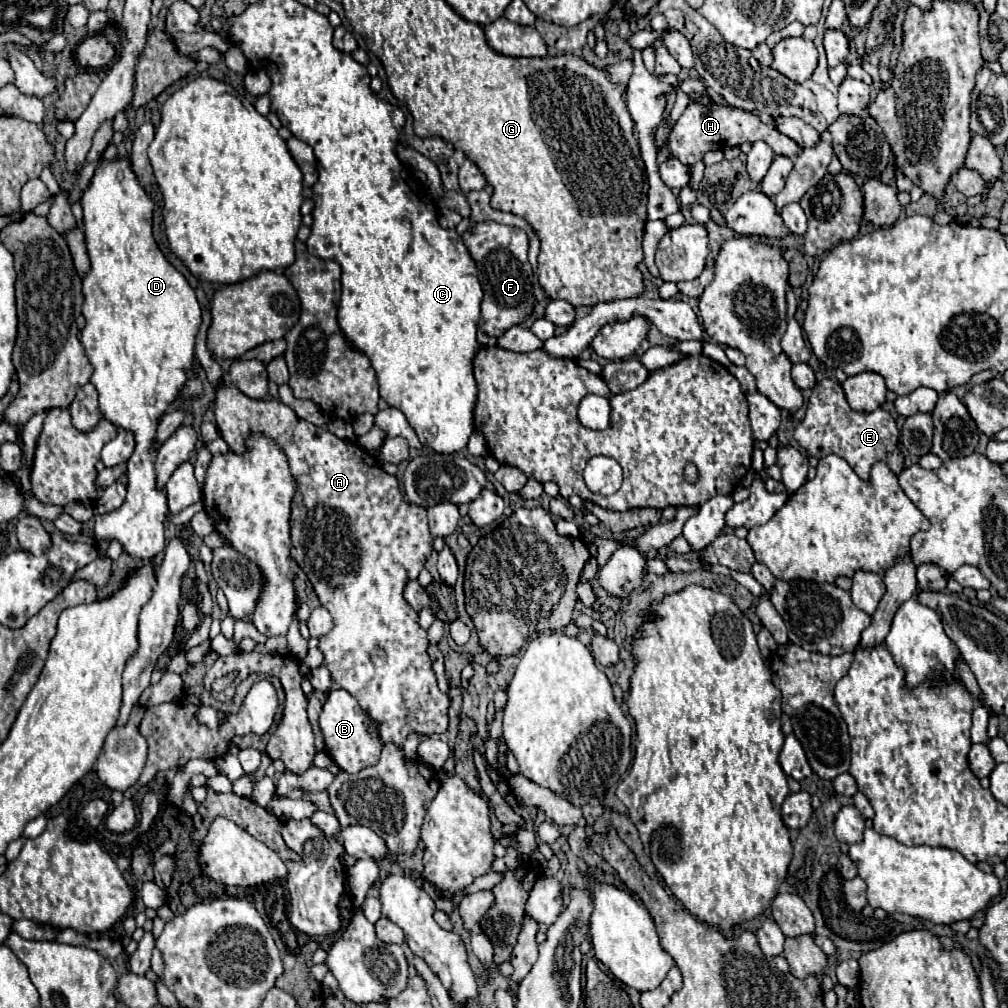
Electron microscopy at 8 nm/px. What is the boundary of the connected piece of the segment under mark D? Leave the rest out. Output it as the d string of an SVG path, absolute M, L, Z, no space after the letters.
M100 161L88 189L82 197L84 207L84 233L86 247L90 255L90 273L84 277L84 305L82 313L86 317L86 327L82 329L82 347L94 367L92 385L98 389L99 409L102 415L118 429L134 433L134 453L126 465L126 501L120 509L96 515L94 537L118 539L134 559L150 561L164 549L164 519L168 513L168 501L162 489L156 487L154 459L158 447L154 447L156 429L160 417L176 401L180 389L188 379L188 369L194 363L194 339L202 323L200 305L196 301L194 289L188 285L186 277L170 265L170 261L158 249L152 237L152 209L154 203L144 187L138 183L128 161Z

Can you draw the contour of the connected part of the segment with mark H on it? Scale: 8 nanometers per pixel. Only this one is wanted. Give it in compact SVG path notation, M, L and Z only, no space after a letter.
M700 97L696 101L688 103L686 111L680 115L674 129L670 131L670 153L672 153L672 157L680 159L682 163L694 165L696 161L700 161L704 157L704 153L708 153L712 149L724 149L724 145L736 147L742 143L754 143L758 139L768 143L772 147L772 151L778 155L794 157L802 151L802 147L798 147L792 139L788 139L776 127L762 123L754 113L742 111L736 107L728 107L728 105L720 105L712 97Z

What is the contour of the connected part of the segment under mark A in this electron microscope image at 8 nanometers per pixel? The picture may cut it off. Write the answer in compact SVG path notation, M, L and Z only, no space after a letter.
M224 383L216 389L214 407L220 435L234 453L246 453L248 437L260 433L272 439L288 457L292 477L298 485L290 511L290 557L308 575L322 607L328 609L334 619L332 631L320 637L318 643L332 679L356 697L376 725L370 733L376 731L384 745L396 743L400 747L410 733L442 735L448 729L448 695L438 691L432 659L428 655L428 635L418 625L418 613L408 607L402 597L406 583L418 579L418 573L432 553L426 509L404 499L398 479L378 467L378 461L370 451L330 435L328 429L298 419L290 407L276 399L250 399L234 385Z

